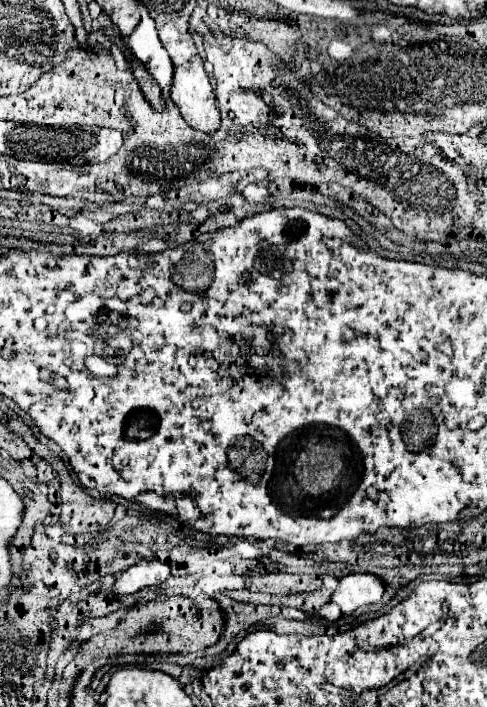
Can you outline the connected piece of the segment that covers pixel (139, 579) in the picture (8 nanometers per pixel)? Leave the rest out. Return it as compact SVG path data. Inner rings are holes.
M141 560L139 564L135 564L135 566L131 566L119 574L111 592L119 592L119 594L139 592L145 586L161 584L169 577L170 572L171 568L166 562Z

